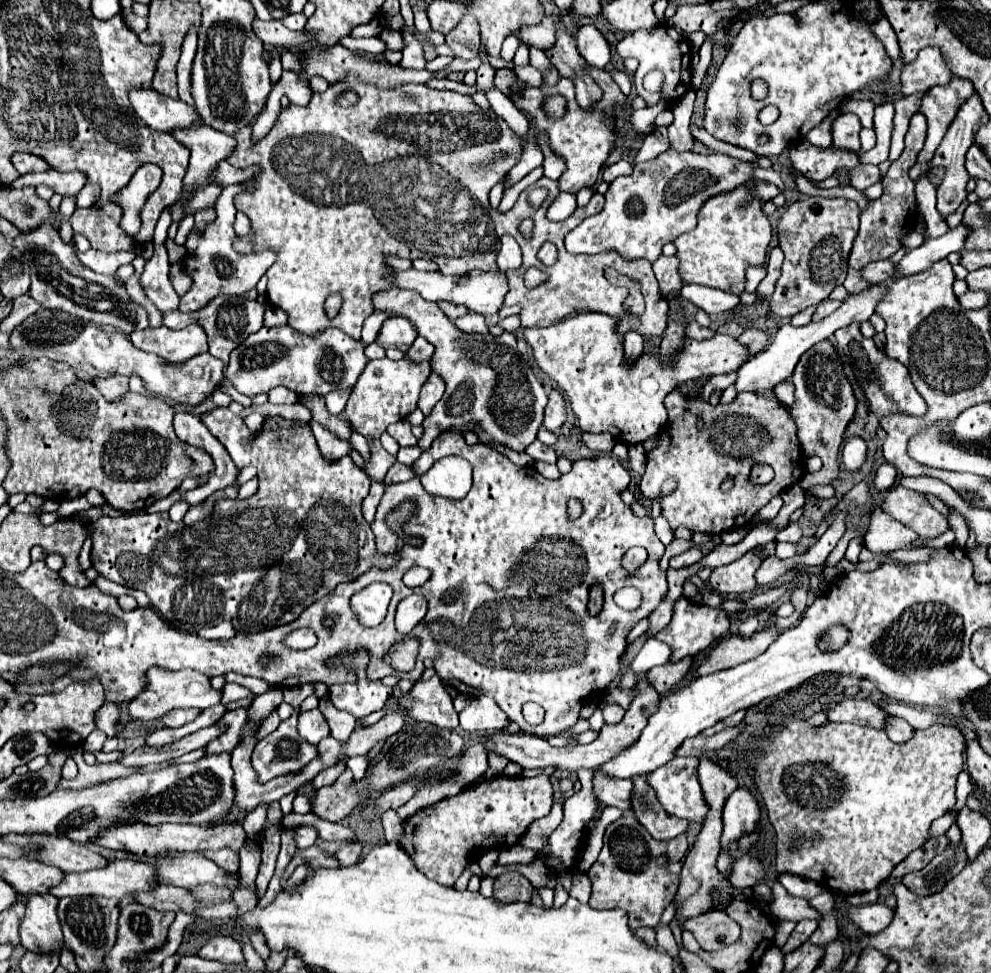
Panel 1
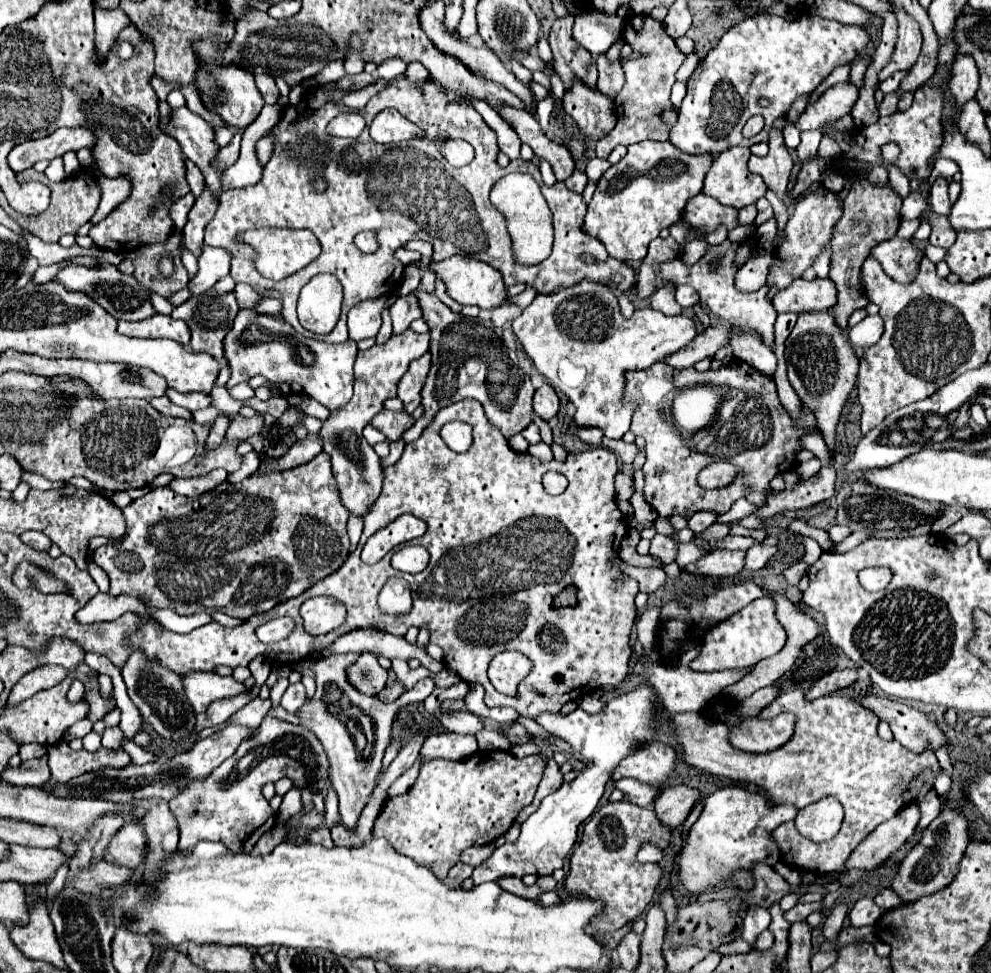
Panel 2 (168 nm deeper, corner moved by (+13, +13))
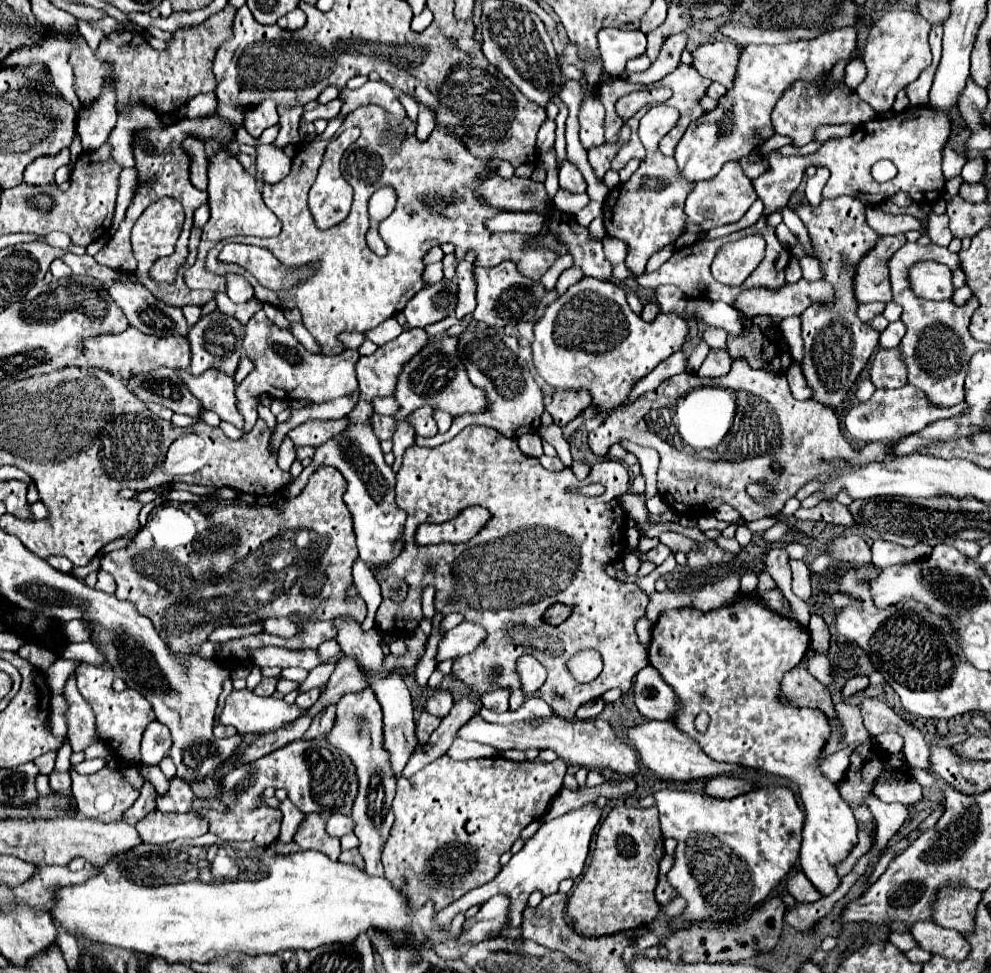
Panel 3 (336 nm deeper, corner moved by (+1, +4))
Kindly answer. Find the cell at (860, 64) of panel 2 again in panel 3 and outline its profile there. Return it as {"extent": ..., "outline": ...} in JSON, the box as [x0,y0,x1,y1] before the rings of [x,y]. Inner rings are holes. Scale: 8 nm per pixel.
{"extent":[855,10,931,114],"outline":[[[891,10],[883,14],[869,30],[867,44],[863,48],[863,62],[867,66],[865,80],[855,88],[857,96],[873,106],[877,114],[891,110],[895,94],[919,78],[919,74],[931,64],[929,48],[929,22],[921,18],[919,12],[911,10]]]}

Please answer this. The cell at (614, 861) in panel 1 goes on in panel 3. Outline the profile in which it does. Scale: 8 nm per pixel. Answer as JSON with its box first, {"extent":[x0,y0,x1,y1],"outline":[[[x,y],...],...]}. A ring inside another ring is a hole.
{"extent":[567,808,663,936],"outline":[[[613,808],[603,820],[591,864],[573,886],[567,902],[571,926],[581,936],[605,936],[643,928],[659,914],[655,886],[659,860],[663,858],[663,836],[657,808]]]}

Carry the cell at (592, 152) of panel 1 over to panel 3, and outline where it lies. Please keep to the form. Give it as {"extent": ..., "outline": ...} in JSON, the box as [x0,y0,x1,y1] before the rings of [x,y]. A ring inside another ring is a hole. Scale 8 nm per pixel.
{"extent":[205,110,611,356],"outline":[[[381,110],[381,130],[377,130],[379,128],[377,120],[373,124],[367,124],[363,144],[359,142],[351,146],[349,154],[343,156],[341,170],[345,174],[345,180],[349,180],[349,184],[353,186],[355,198],[353,198],[351,214],[345,218],[345,222],[329,230],[319,230],[313,224],[311,212],[307,210],[307,192],[317,178],[317,170],[321,166],[329,140],[305,144],[293,158],[291,174],[285,176],[279,184],[263,186],[263,200],[267,208],[273,210],[275,216],[283,222],[283,232],[277,238],[269,238],[269,240],[247,238],[247,244],[265,246],[287,268],[307,266],[311,262],[317,262],[319,270],[313,276],[309,276],[307,282],[301,282],[291,290],[277,290],[277,292],[269,290],[261,286],[249,272],[243,272],[243,268],[219,264],[217,254],[221,252],[223,244],[217,244],[213,246],[213,250],[209,250],[205,258],[205,268],[217,276],[239,274],[247,278],[255,290],[255,298],[263,304],[271,304],[277,308],[299,308],[305,328],[321,344],[323,354],[327,356],[345,350],[345,346],[337,340],[339,332],[343,330],[367,332],[379,326],[383,320],[401,312],[405,304],[425,286],[423,256],[433,246],[441,246],[445,242],[455,244],[457,260],[461,260],[467,250],[477,252],[475,266],[497,266],[499,262],[511,258],[513,262],[517,262],[521,274],[525,274],[531,280],[539,280],[559,256],[549,250],[525,250],[523,242],[535,240],[543,234],[553,234],[557,236],[559,242],[567,244],[569,254],[575,258],[575,266],[579,266],[585,272],[585,276],[593,276],[601,280],[611,278],[611,264],[603,254],[603,244],[591,240],[589,230],[579,226],[575,216],[559,212],[551,202],[547,202],[547,192],[541,182],[533,182],[529,178],[517,178],[517,176],[503,180],[497,174],[491,174],[487,180],[477,184],[475,178],[485,168],[487,160],[479,160],[471,156],[461,144],[461,140],[455,138],[447,128],[435,128],[427,142],[419,142],[417,136],[407,136],[399,152],[393,154],[391,148],[381,142],[381,134],[389,130],[387,126],[389,126],[387,114]],[[385,184],[397,190],[397,206],[393,214],[379,224],[379,236],[389,248],[389,254],[385,258],[379,258],[367,248],[365,242],[365,234],[369,230],[367,202],[371,194]],[[525,190],[533,190],[533,194],[529,196],[525,194]],[[479,196],[485,198],[483,204],[477,200]],[[529,208],[551,210],[545,228],[537,236],[523,236],[515,232],[491,234],[483,226],[487,218],[493,218],[503,210],[519,212]]]}

